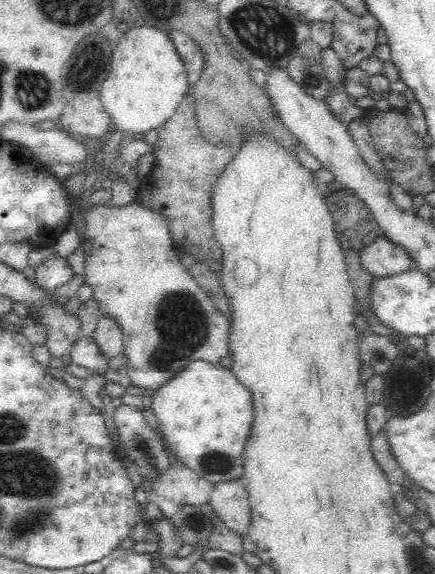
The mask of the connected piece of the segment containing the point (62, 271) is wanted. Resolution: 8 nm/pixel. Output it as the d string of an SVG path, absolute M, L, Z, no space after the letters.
M58 253L48 255L38 267L35 268L35 281L46 290L54 290L68 283L74 275L72 264L66 257L60 257Z

